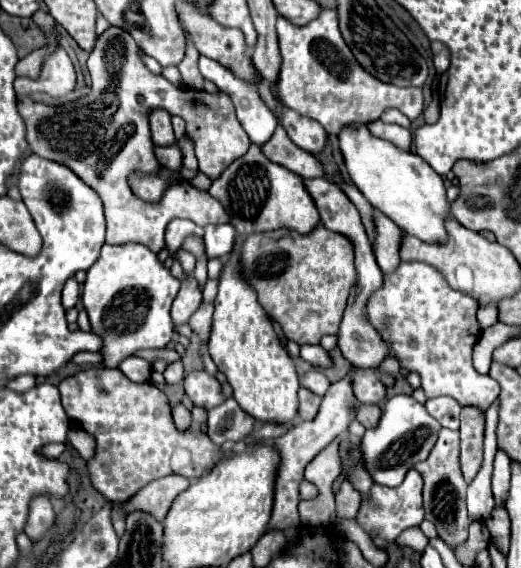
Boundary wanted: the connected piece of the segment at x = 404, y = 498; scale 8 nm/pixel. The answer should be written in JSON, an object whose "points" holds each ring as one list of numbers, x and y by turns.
{"points":[[410,469,404,477,404,481,400,483,400,487,380,487,378,483,372,485,370,495,374,501,374,507,370,507,370,503,362,503,360,511,358,511,358,523,366,529,366,533,370,533,370,537,374,539,374,543,378,547,386,547,388,543,392,543,404,529,420,525,424,521,423,508,423,479,416,469]]}

